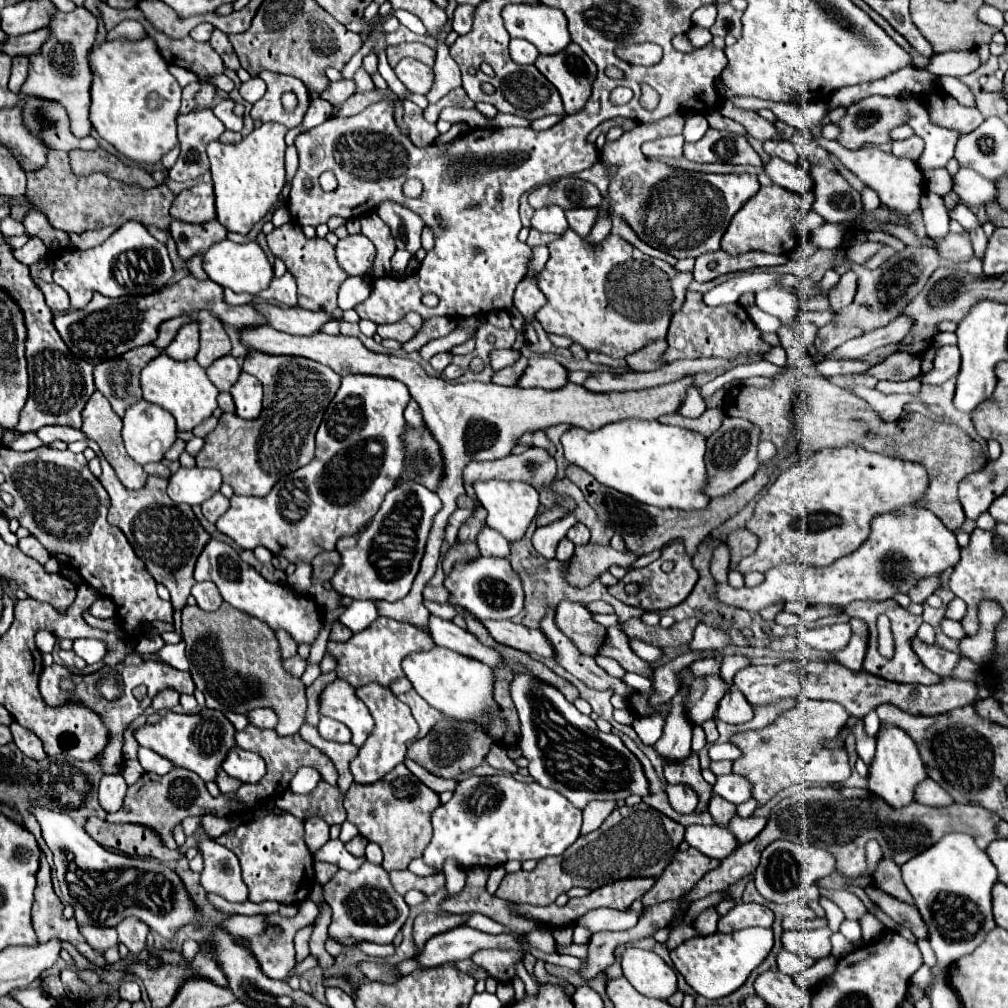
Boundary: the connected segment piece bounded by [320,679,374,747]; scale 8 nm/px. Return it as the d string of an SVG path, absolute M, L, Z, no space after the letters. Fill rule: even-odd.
M336 679L334 683L326 685L320 699L320 715L344 723L352 731L352 743L362 747L366 737L374 729L374 721L368 707L358 699L356 689L346 681Z

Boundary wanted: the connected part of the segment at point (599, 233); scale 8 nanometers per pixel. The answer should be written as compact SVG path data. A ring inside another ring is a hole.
M605 208L600 210L598 219L592 228L590 234L585 238L590 244L596 245L604 240L610 233L612 227L612 218Z

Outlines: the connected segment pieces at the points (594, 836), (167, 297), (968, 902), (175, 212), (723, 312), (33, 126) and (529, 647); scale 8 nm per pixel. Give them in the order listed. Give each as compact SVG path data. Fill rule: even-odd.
M646 803L634 807L618 807L608 819L588 835L576 839L562 855L552 855L538 861L534 871L506 873L500 881L496 897L528 903L528 905L550 905L558 895L570 891L572 887L598 889L606 883L614 883L630 877L652 877L658 879L662 871L670 865L670 859L678 853L684 839L684 827L660 811L648 807Z
M188 273L188 277L184 277L182 281L174 283L174 285L166 285L162 287L162 291L150 293L150 295L124 295L124 297L104 297L94 293L90 305L86 305L80 311L72 311L66 315L56 315L54 317L54 325L58 329L58 333L62 335L64 343L68 345L68 349L92 363L104 363L110 361L114 357L120 357L122 353L140 347L140 345L148 345L158 337L158 327L166 321L166 319L174 319L182 313L186 315L196 315L198 311L210 311L214 317L218 317L220 321L224 321L226 325L232 327L252 327L252 325L264 325L264 319L260 313L256 313L256 309L252 305L240 305L240 307L232 307L224 301L224 289L206 279L200 281L196 279L192 273Z
M950 833L950 835L944 835L934 847L926 849L924 853L920 853L920 855L912 857L908 863L904 863L902 879L908 887L908 891L912 893L914 903L928 927L928 941L936 953L936 965L932 967L932 981L925 993L925 996L929 998L930 991L934 987L934 979L938 979L938 975L942 971L946 971L956 959L960 959L966 953L972 953L984 941L986 933L996 927L996 923L992 919L992 887L998 881L998 875L996 875L996 867L992 865L988 855L982 849L978 849L972 835Z
M200 183L192 189L184 189L172 203L170 215L176 221L184 223L208 223L216 219L216 205L214 205L214 189L212 183Z
M688 291L686 301L680 311L674 313L668 329L668 349L664 353L666 361L676 359L698 359L698 357L734 357L738 353L758 353L770 351L770 343L762 339L762 331L750 323L750 317L742 305L722 305L710 307L702 303L702 293Z
M26 97L24 99L24 123L36 139L46 143L50 149L96 149L98 143L92 137L78 139L70 131L70 117L62 103L50 103L48 99Z
M482 621L490 635L504 645L510 645L514 649L520 649L524 653L536 653L540 657L556 659L554 647L546 639L546 635L540 629L528 629L524 625L516 625L512 621Z

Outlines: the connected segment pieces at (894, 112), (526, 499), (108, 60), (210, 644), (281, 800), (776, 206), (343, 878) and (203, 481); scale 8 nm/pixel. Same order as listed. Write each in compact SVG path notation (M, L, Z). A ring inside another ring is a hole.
M872 95L866 97L854 105L850 105L846 109L846 115L840 119L838 127L842 129L838 143L842 143L848 149L858 149L866 143L874 143L874 145L882 145L882 143L890 143L890 131L898 125L904 125L908 119L908 111L904 105L904 99L900 97L880 97L880 95Z
M498 479L476 481L474 491L476 491L482 507L488 513L486 525L496 529L498 533L502 533L510 543L522 539L522 535L526 533L526 529L532 523L532 519L536 515L536 509L540 505L538 491L530 485L526 485L526 483L520 483L520 481L498 481Z
M144 37L142 41L112 41L102 43L100 47L92 49L88 55L90 69L92 69L92 107L90 107L90 121L96 127L98 135L108 141L120 155L138 163L138 165L154 165L158 163L168 151L178 145L178 123L176 117L180 113L180 95L182 87L178 81L168 73L168 63L160 55L154 39Z
M228 603L218 611L202 611L196 605L182 609L182 639L186 641L186 655L190 673L206 697L206 707L234 713L248 713L256 707L272 707L278 713L278 735L294 735L304 723L306 697L304 685L282 669L278 641L274 631L262 621L240 613Z
M320 779L318 787L308 795L298 795L286 789L282 795L276 795L274 801L276 807L292 813L302 821L310 817L322 817L328 825L334 825L346 821L342 799L344 795L338 791L338 787L332 787L324 779Z
M778 185L760 187L760 191L754 195L754 199L746 201L744 207L734 215L728 231L722 237L722 249L728 251L730 255L746 253L752 249L768 251L768 253L786 253L791 250L787 253L790 256L801 242L804 243L804 237L800 237L800 231L802 231L800 223L804 219L804 214L814 211L813 202L813 192L798 195L794 191L786 191ZM791 229L793 232L790 234Z
M368 861L356 873L340 869L324 885L324 897L332 907L332 923L328 927L328 933L334 939L354 937L370 943L392 943L398 929L402 929L404 921L408 919L408 905L404 897L398 895L390 885L384 867Z
M180 467L168 481L168 495L174 499L174 503L202 505L220 491L220 485L222 477L216 469Z

